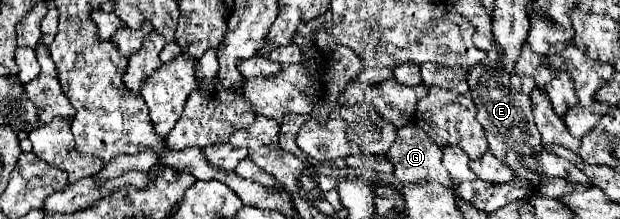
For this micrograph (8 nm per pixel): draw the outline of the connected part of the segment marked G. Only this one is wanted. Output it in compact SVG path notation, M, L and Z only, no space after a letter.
M406 124L398 128L398 136L386 158L394 164L394 176L400 182L420 182L424 178L432 178L444 182L444 186L452 186L450 174L442 166L442 150L432 138L420 128Z

